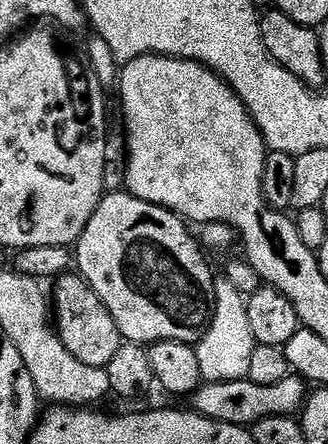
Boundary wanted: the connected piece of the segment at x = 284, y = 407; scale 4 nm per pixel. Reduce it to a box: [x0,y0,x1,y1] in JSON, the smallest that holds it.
[189,377,305,427]

